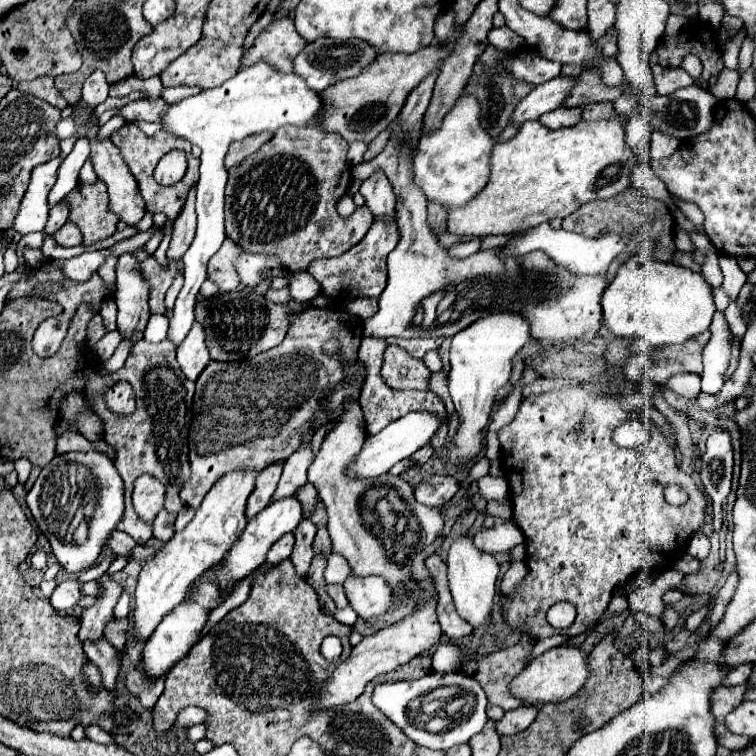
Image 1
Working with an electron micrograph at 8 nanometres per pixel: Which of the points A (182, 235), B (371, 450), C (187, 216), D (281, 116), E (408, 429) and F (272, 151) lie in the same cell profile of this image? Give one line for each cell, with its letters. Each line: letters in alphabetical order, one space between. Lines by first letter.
A C
B E
D
F

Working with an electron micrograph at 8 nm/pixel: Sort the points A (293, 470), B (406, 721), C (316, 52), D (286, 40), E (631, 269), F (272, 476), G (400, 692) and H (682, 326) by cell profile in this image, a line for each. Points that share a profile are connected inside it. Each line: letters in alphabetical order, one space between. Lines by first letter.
A
B G
C
D
E H
F

